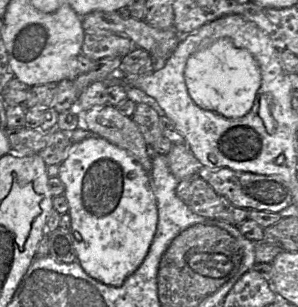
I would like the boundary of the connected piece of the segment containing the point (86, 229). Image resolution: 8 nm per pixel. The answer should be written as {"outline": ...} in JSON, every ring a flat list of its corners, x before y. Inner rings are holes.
{"outline":[[94,136,69,147,67,157,59,165,58,177,65,186,76,261,90,277,108,286,120,287,145,259,157,229,157,200,150,174,126,150],[132,172,136,177,130,179,128,175]]}

